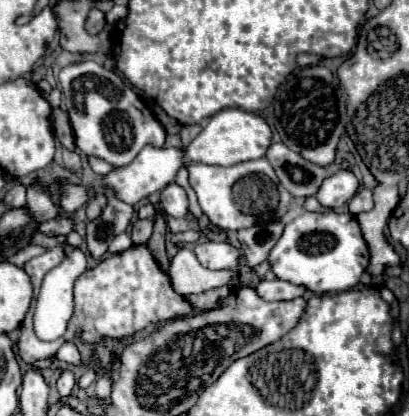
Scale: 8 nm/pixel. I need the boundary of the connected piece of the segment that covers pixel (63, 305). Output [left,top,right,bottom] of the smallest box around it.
[35,248,87,340]

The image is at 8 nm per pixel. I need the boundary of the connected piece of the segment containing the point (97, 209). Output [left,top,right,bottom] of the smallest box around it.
[87,194,107,220]

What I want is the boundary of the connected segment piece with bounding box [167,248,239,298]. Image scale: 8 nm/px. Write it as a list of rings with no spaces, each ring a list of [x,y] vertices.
[[[181,248],[175,254],[167,274],[173,290],[183,298],[189,294],[201,294],[217,286],[227,286],[233,278],[239,276],[235,270],[209,270],[201,266],[197,256],[187,248]]]

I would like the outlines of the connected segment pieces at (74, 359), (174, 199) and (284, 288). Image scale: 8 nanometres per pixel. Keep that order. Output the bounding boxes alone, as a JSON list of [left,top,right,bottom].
[[57,342,81,364],[161,184,187,218],[257,278,307,300]]

